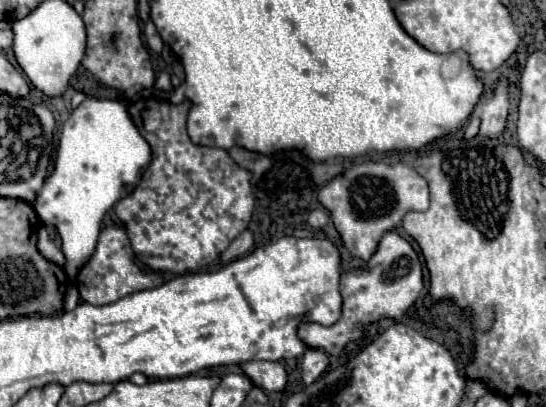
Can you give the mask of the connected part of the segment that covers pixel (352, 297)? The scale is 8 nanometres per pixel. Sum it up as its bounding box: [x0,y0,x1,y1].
[298,230,424,356]

